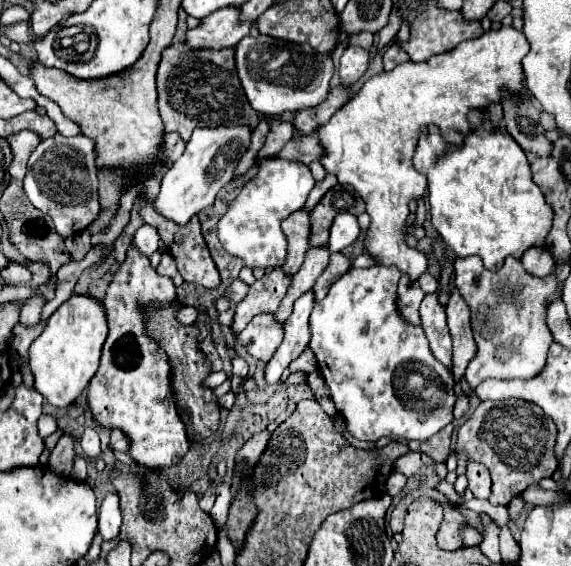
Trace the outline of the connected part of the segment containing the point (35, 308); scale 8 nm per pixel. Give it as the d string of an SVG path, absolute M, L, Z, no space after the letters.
M36 296L36 298L26 300L26 304L24 304L22 312L20 312L20 322L26 324L26 326L40 324L40 312L42 312L44 304L46 304L44 296Z

